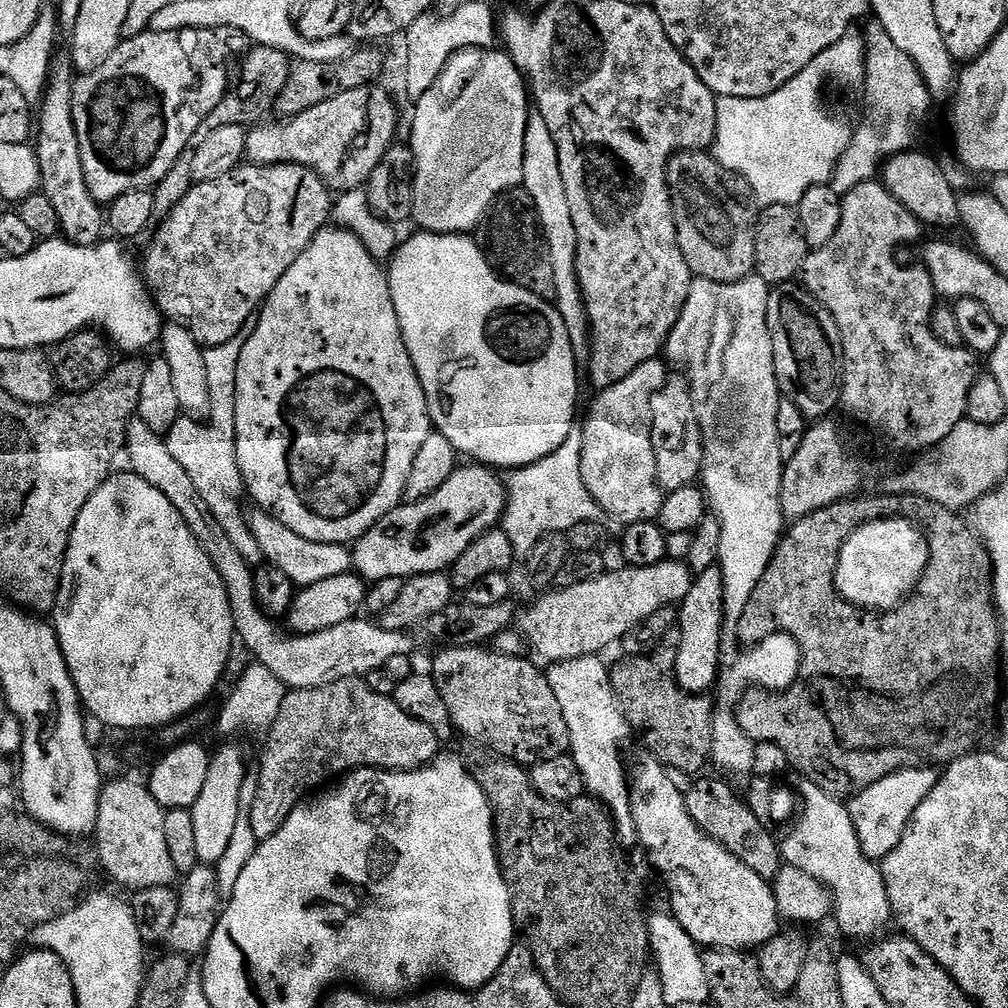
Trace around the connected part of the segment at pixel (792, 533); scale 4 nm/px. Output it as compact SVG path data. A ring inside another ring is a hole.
M856 494L846 500L839 500L822 510L814 510L810 514L800 517L785 531L780 538L776 553L772 555L770 566L758 582L750 602L743 611L737 628L737 639L746 646L760 644L774 634L786 633L793 636L800 644L802 663L800 677L795 680L785 692L766 692L763 690L749 690L740 700L740 707L736 710L736 718L742 726L745 736L756 743L774 743L785 752L789 765L795 770L805 772L807 779L826 790L837 798L851 798L862 790L874 786L874 782L882 782L890 774L902 771L903 768L927 768L929 766L947 766L959 756L967 756L977 747L980 731L992 720L992 711L997 711L996 703L1000 700L1000 662L1002 628L994 603L994 589L992 586L992 556L986 550L984 541L976 534L976 529L967 519L964 520L959 511L938 506L938 502L930 502L930 498L921 496L864 496ZM884 517L917 518L921 531L924 532L929 546L929 562L924 576L917 583L907 599L891 611L869 611L867 608L856 607L850 601L844 600L836 589L835 574L839 564L839 554L843 544L847 542L859 527L872 520L882 520Z

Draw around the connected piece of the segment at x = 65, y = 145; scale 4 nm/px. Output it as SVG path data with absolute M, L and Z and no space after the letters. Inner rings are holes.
M68 54L57 55L51 62L48 85L38 104L38 127L34 132L34 147L40 171L40 192L54 206L63 239L85 248L105 239L106 212L86 186L82 154L78 151L78 130L74 130L73 92L72 57Z

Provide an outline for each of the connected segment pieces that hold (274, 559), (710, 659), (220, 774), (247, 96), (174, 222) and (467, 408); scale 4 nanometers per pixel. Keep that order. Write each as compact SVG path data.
M256 510L253 513L250 516L252 533L254 538L258 538L258 546L262 546L265 561L282 570L282 574L290 578L293 586L305 588L320 580L349 573L353 569L349 547L341 544L310 542L310 538L294 534L290 526L282 526L282 522L278 522L278 518L274 518L269 512Z
M719 567L701 572L695 577L692 594L687 601L686 607L689 608L689 612L685 616L683 613L682 623L678 628L680 645L676 649L676 670L674 675L684 691L693 694L704 694L707 693L708 687L711 689L717 683L718 673L722 667L720 655L724 639L724 575L720 572Z
M232 744L214 752L202 794L190 810L194 818L194 835L201 864L216 866L222 854L225 853L226 846L229 845L230 837L233 835L234 826L237 825L239 798L243 780L247 778L249 769L250 764L244 761L243 754Z
M253 47L240 61L240 81L224 95L224 100L204 119L204 127L199 128L192 139L193 145L201 144L209 132L221 126L255 126L265 119L276 107L276 100L288 81L290 57L278 48Z
M244 162L240 167L230 170L230 174L222 174L222 178L193 183L190 194L186 194L182 198L182 202L178 202L178 206L174 206L174 210L165 220L159 221L160 229L156 233L154 233L155 231L151 233L151 236L153 235L152 245L149 246L148 253L144 256L142 275L149 292L152 293L152 299L156 302L156 307L169 321L190 330L190 334L194 334L196 341L204 348L222 346L222 342L230 342L230 338L241 335L248 328L248 319L259 313L264 301L274 290L274 286L278 286L282 274L286 274L286 270L290 270L290 266L294 266L294 262L300 257L302 250L306 250L306 246L310 246L312 239L329 223L333 203L334 196L328 187L328 182L323 180L314 168L302 165L276 164L260 167L258 164Z
M423 230L415 234L417 236L410 237L405 244L403 241L397 247L387 265L386 275L406 350L414 362L414 368L422 382L422 390L426 394L433 429L450 438L450 446L454 446L461 457L469 456L472 459L469 461L479 462L493 470L524 468L554 454L554 450L558 450L558 446L562 446L562 442L566 442L566 438L574 431L575 424L572 423L576 420L576 403L580 400L580 372L576 369L578 353L570 340L570 330L566 328L566 322L562 322L562 314L552 300L544 300L538 294L513 284L511 280L505 280L493 268L483 247L477 241L476 244L472 241L471 235L447 236Z

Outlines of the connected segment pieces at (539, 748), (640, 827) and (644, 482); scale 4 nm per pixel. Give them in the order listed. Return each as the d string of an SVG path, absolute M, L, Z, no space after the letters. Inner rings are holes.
M455 646L445 647L444 652L440 652L432 660L432 668L430 675L434 678L434 682L438 686L438 691L442 693L442 698L446 702L446 710L450 710L450 718L452 719L453 729L457 733L460 732L468 742L483 744L485 748L489 748L491 752L496 752L500 756L512 760L515 764L531 766L533 764L541 764L542 762L550 762L550 758L558 758L559 756L569 755L572 743L570 742L570 730L566 726L566 718L562 718L562 706L558 706L558 698L554 698L554 690L550 690L550 682L547 675L543 671L539 672L534 665L524 656L504 656L501 652L495 650L485 650L483 647L474 648L458 648Z
M644 754L644 757L630 772L632 789L632 817L636 827L636 838L639 847L648 851L648 860L656 867L658 875L668 887L668 896L672 899L671 915L690 934L697 946L704 950L734 948L737 950L759 950L763 944L770 942L781 931L782 920L776 910L776 894L773 885L764 880L746 862L742 862L726 846L710 838L690 818L688 801L685 793L675 784L673 773L665 768L655 756Z
M663 359L642 362L630 378L622 378L614 386L603 389L600 397L592 404L588 412L588 421L582 425L582 482L586 482L586 490L598 502L601 513L605 517L613 516L620 526L656 520L662 510L665 491L656 482L656 459L654 458L654 442L652 441L652 399L664 383L670 378L670 368Z

